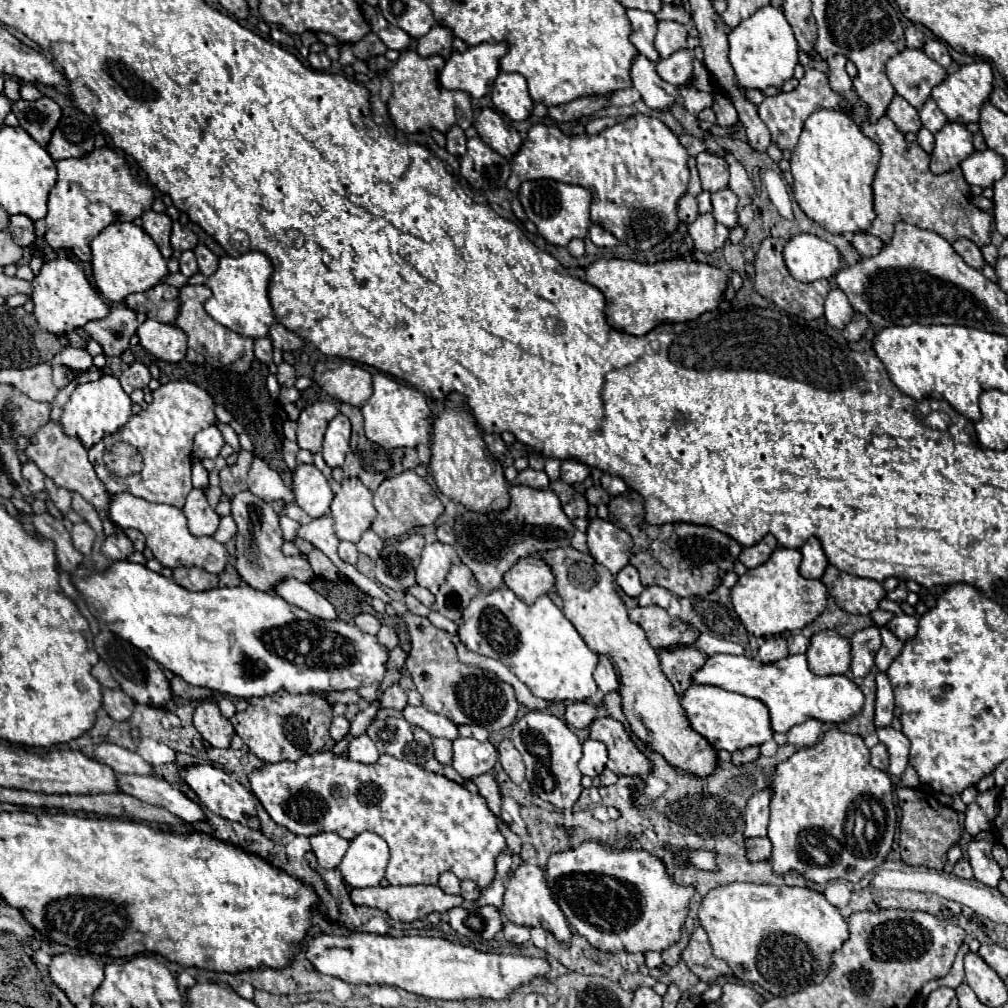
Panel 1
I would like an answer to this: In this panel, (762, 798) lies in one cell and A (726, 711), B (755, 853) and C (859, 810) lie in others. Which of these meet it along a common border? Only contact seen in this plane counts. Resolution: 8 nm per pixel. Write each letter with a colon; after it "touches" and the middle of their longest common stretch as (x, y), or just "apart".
A: apart
B: touches (755, 837)
C: touches (769, 811)

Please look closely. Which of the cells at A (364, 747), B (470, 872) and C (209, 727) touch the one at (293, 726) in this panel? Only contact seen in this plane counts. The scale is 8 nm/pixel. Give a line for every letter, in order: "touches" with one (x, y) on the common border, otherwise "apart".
A: apart
B: touches (297, 759)
C: touches (233, 726)

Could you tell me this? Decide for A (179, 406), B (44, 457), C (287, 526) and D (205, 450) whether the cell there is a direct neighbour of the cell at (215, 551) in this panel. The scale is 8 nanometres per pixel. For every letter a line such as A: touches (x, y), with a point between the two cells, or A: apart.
A: touches (147, 499)
B: touches (109, 505)
C: apart
D: apart

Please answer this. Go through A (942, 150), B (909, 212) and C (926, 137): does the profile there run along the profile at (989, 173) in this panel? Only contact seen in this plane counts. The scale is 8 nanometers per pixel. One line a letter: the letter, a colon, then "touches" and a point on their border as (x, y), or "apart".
A: touches (966, 158)
B: touches (964, 176)
C: apart

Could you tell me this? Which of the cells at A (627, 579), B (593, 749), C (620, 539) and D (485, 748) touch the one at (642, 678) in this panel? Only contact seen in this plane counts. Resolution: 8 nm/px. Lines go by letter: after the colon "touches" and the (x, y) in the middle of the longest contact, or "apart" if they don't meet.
A: touches (617, 585)
B: apart
C: touches (601, 564)
D: apart

